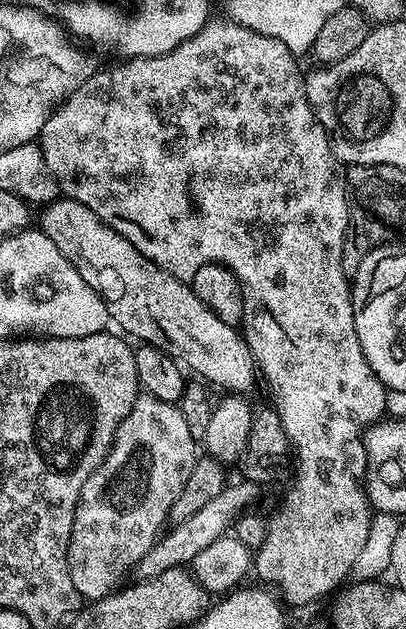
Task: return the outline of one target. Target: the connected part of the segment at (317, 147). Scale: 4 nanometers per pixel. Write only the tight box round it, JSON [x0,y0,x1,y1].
[38,20,390,607]

